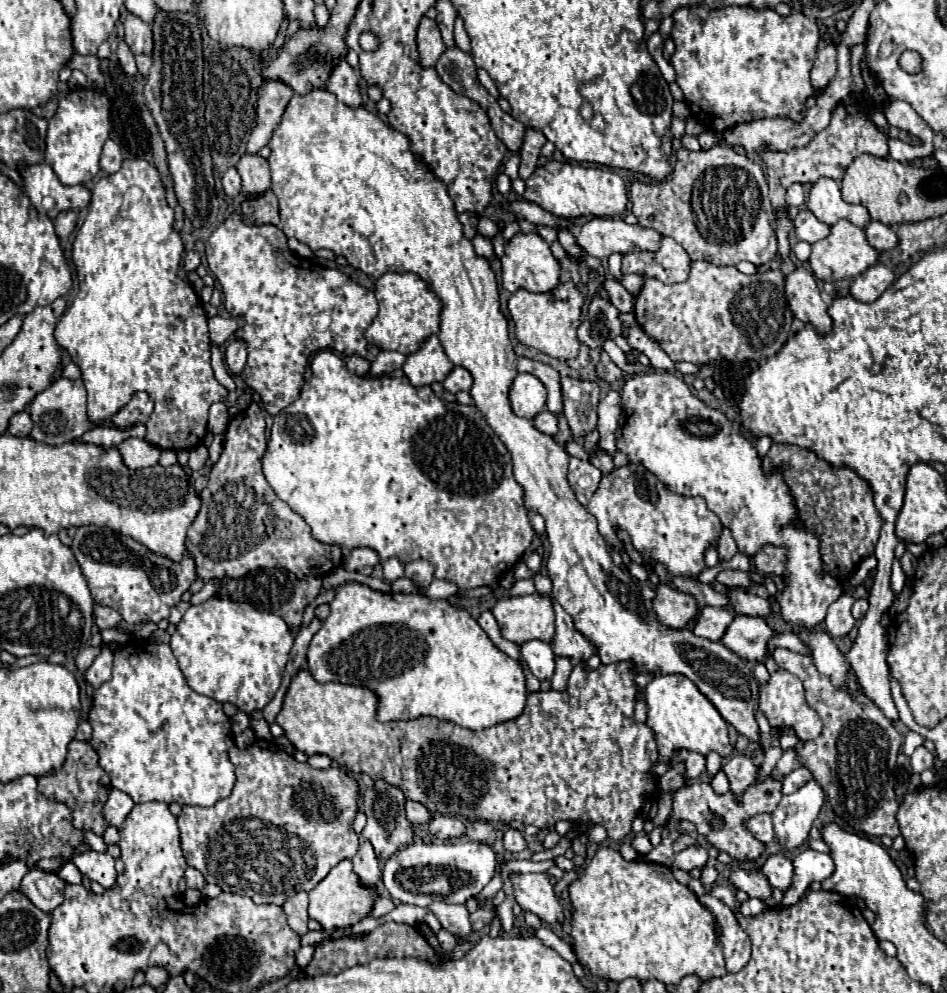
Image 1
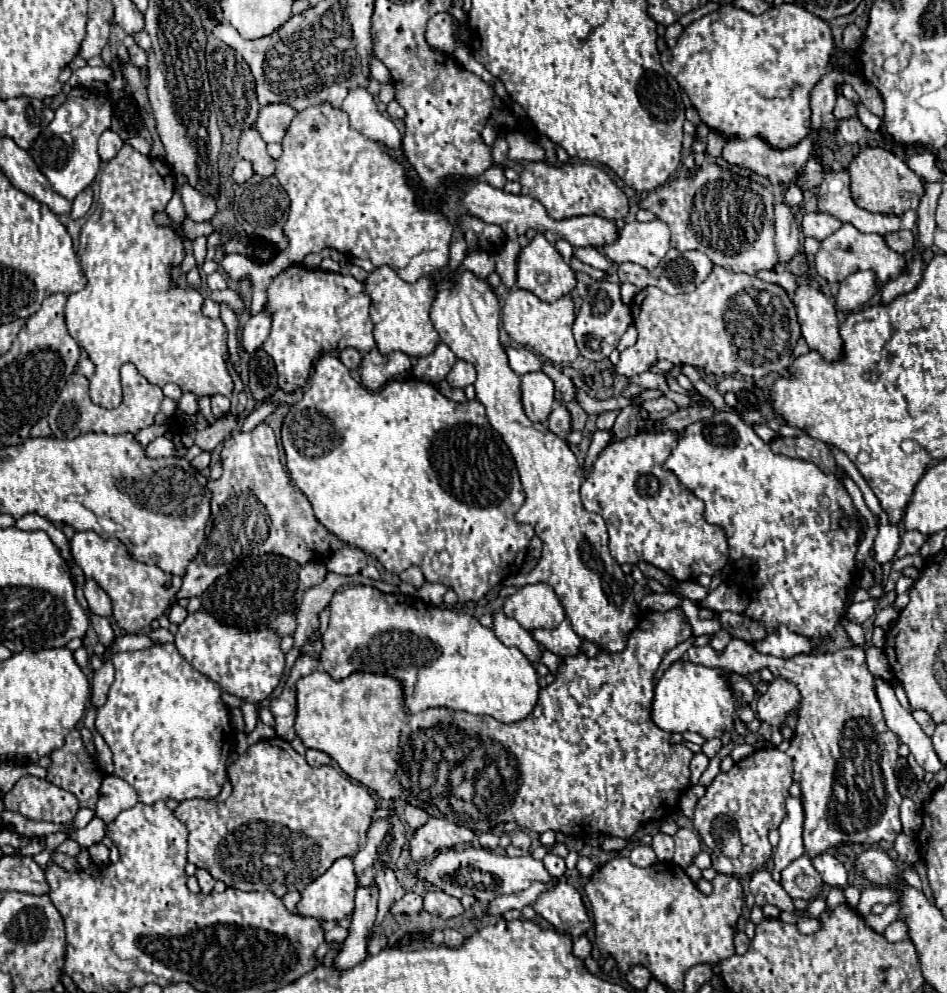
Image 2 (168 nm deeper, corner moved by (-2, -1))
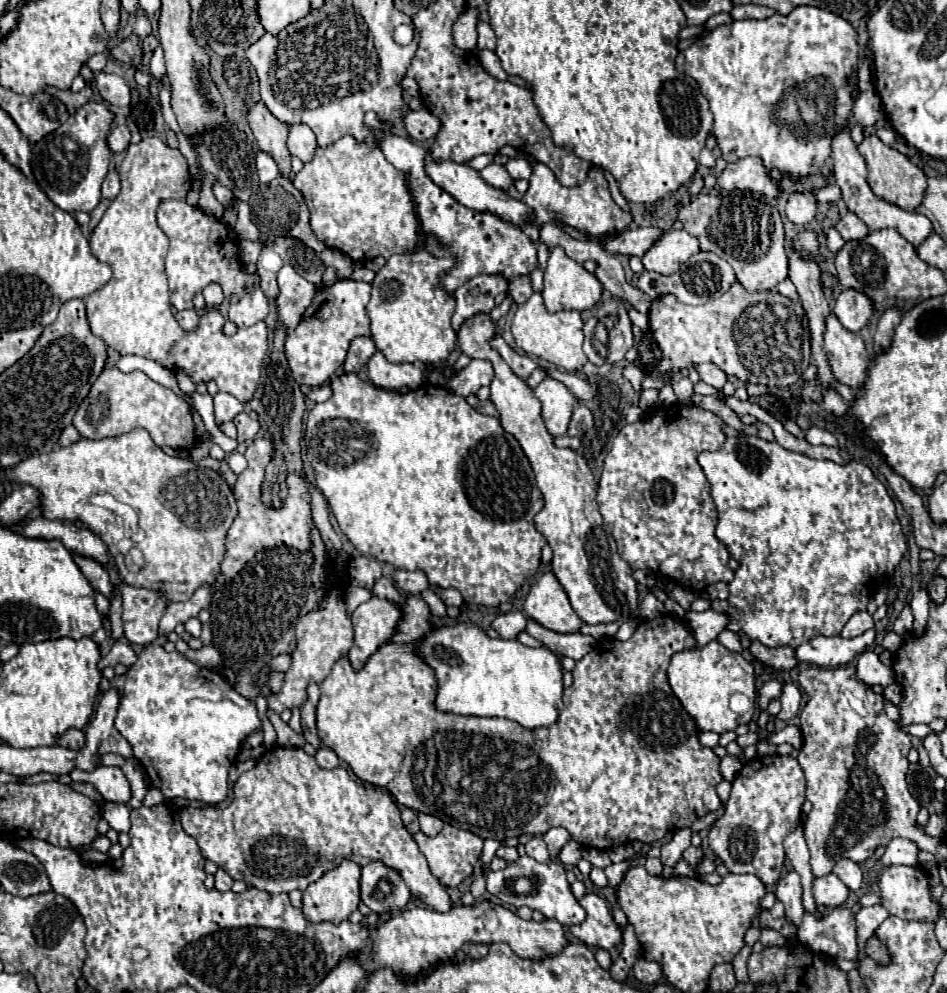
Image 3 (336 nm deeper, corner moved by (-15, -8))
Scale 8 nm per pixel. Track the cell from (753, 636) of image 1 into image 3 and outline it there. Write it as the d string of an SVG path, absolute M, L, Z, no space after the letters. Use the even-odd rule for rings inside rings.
M875 628L849 640L841 636L835 638L817 636L807 644L801 644L795 652L799 662L803 664L813 664L821 668L839 668L853 662L865 648L871 648L873 644L875 644Z

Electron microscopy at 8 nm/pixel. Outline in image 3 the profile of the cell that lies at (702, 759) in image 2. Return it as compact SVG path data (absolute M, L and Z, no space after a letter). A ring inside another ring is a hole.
M725 756L723 760L721 760L721 774L723 774L723 778L725 780L729 780L729 782L733 782L735 780L735 776L737 776L737 772L743 768L743 762L737 758L737 756Z

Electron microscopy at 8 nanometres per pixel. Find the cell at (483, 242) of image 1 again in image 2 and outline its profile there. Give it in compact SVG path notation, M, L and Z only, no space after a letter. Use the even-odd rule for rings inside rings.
M472 249L460 267L486 279L494 271L494 253L486 253L484 249Z

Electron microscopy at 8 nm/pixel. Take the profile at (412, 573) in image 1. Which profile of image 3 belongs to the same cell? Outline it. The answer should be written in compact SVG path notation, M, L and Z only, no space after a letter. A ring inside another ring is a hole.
M395 570L393 572L393 578L397 582L397 586L409 594L421 594L423 590L429 588L429 582L427 582L427 576L421 572L421 570Z

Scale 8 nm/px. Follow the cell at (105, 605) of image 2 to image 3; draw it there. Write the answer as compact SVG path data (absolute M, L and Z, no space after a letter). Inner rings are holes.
M73 554L73 556L75 556L75 562L79 564L81 572L83 572L83 574L87 576L87 580L91 582L91 586L93 586L97 592L105 594L107 598L111 598L111 596L113 596L113 588L111 588L109 574L107 574L105 566L99 564L99 562L93 560L93 558L85 558L85 556L79 556L79 554Z

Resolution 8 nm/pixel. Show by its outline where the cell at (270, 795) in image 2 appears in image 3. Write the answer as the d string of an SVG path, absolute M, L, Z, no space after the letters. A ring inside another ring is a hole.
M275 746L263 754L255 768L243 772L233 786L231 804L223 810L213 808L191 808L185 806L179 812L183 830L193 836L201 848L201 854L227 870L235 880L245 880L249 886L267 890L271 894L305 890L311 882L319 880L327 870L335 868L341 860L353 860L365 866L373 860L387 864L397 870L403 882L409 886L411 896L419 898L425 906L447 912L453 908L449 894L431 874L425 856L419 852L415 840L407 832L401 812L393 796L371 784L357 784L343 766L323 770L315 758L305 754L303 748L281 748Z

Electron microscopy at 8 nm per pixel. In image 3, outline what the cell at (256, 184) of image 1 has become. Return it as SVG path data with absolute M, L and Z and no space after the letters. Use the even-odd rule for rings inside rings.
M257 102L247 110L247 120L249 120L249 126L255 134L255 140L257 140L259 148L269 152L277 160L279 170L281 170L283 176L289 176L289 172L291 172L291 154L285 146L289 126L279 122L267 110L267 106L263 102Z

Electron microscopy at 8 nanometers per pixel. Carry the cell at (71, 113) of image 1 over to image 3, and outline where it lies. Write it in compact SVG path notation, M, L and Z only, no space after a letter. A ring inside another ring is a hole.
M87 102L55 132L31 144L31 170L39 188L53 200L53 204L69 214L91 212L101 200L101 182L109 170L107 132L113 124L113 114L97 102Z

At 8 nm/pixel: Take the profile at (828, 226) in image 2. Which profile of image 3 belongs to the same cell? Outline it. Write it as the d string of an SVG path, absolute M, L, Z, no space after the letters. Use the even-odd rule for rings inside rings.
M853 212L845 214L839 222L837 222L837 230L843 236L843 240L861 240L863 236L867 236L871 230L867 228L867 224L863 224L863 220L859 220L859 216L855 216Z

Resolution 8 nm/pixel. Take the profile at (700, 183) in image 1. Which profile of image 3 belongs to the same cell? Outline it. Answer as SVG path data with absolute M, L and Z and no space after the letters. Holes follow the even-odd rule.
M733 192L733 194L699 194L691 200L691 204L685 204L679 208L679 220L683 222L683 228L699 238L701 250L711 250L725 258L733 270L737 280L743 284L747 292L763 292L773 290L779 282L787 278L787 254L785 254L785 232L783 232L783 220L775 206L769 206L755 198L751 192Z

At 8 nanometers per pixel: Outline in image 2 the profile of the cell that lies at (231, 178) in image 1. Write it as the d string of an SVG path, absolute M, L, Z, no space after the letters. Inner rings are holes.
M238 161L236 163L236 167L234 167L234 173L232 173L232 179L234 179L234 183L238 183L238 185L242 185L242 183L246 183L250 177L254 175L254 171L252 171L252 165L248 163L248 161Z

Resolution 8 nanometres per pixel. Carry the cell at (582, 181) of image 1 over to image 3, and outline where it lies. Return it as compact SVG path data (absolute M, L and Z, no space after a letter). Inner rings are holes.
M535 164L533 174L529 178L529 188L523 194L521 202L533 210L533 218L535 218L537 226L543 226L547 222L559 222L559 224L565 224L565 226L571 226L571 228L583 232L591 240L603 240L607 236L619 234L633 224L631 212L621 210L613 202L607 178L605 178L603 170L597 166L593 166L589 170L587 180L581 186L565 188L559 184L555 174L545 164Z

